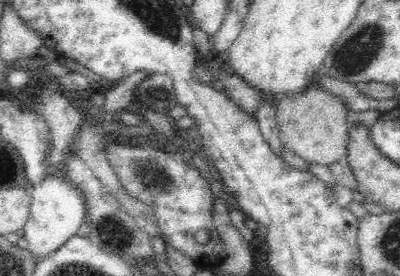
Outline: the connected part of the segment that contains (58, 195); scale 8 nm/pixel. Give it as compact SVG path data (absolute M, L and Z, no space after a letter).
M62 169L55 170L38 184L30 187L29 192L31 202L24 236L28 241L29 251L34 256L46 256L54 252L58 246L62 246L62 242L74 236L81 225L87 222L86 207L83 196L65 177Z

